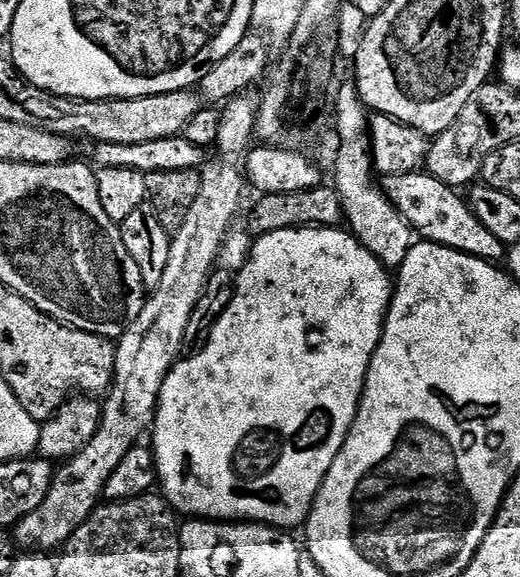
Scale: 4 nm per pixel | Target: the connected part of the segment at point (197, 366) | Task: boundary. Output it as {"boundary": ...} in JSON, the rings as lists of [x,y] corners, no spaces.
{"boundary":[[[294,227],[293,229],[285,229],[277,233],[269,233],[268,235],[258,236],[254,240],[255,248],[251,251],[251,260],[243,267],[243,272],[238,272],[237,282],[235,285],[235,296],[231,299],[231,304],[224,309],[223,314],[215,320],[211,334],[206,336],[203,348],[196,355],[180,358],[175,366],[171,368],[171,372],[165,377],[165,381],[161,385],[161,393],[159,394],[159,407],[155,411],[155,421],[153,424],[153,436],[155,435],[155,445],[153,444],[153,452],[155,456],[155,469],[157,472],[158,482],[163,483],[161,494],[176,512],[184,511],[187,517],[196,519],[210,519],[212,521],[250,521],[252,523],[261,523],[269,527],[277,527],[280,529],[295,529],[291,527],[302,528],[306,524],[307,519],[311,515],[311,506],[315,504],[315,494],[321,489],[321,485],[325,481],[325,477],[329,473],[329,469],[333,465],[333,461],[337,457],[337,453],[341,453],[341,445],[345,445],[345,437],[349,433],[349,429],[355,420],[355,414],[359,408],[359,398],[363,395],[363,382],[367,376],[369,369],[369,361],[373,357],[373,353],[377,349],[377,345],[383,336],[383,321],[387,318],[387,307],[391,303],[393,294],[393,279],[388,268],[381,265],[381,261],[377,261],[377,257],[373,257],[373,253],[369,253],[369,249],[365,249],[356,241],[354,235],[343,229],[334,227]]]}

